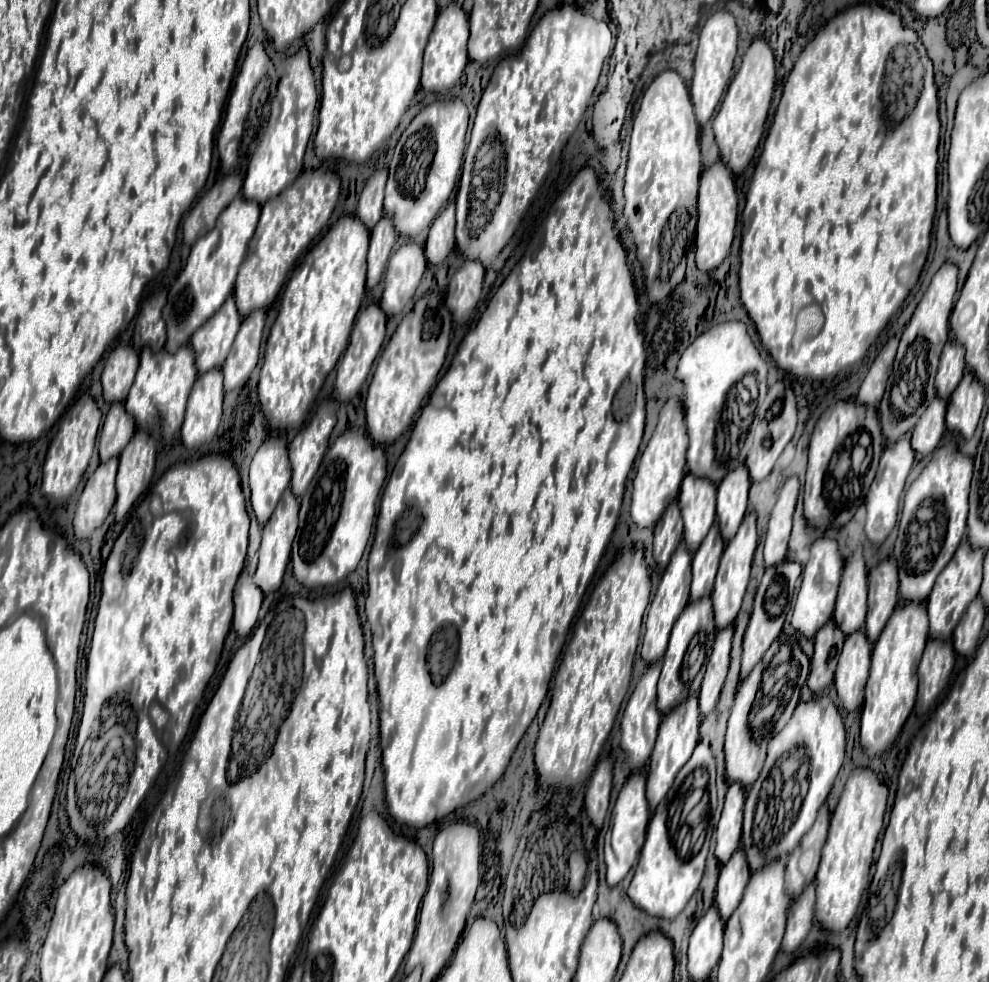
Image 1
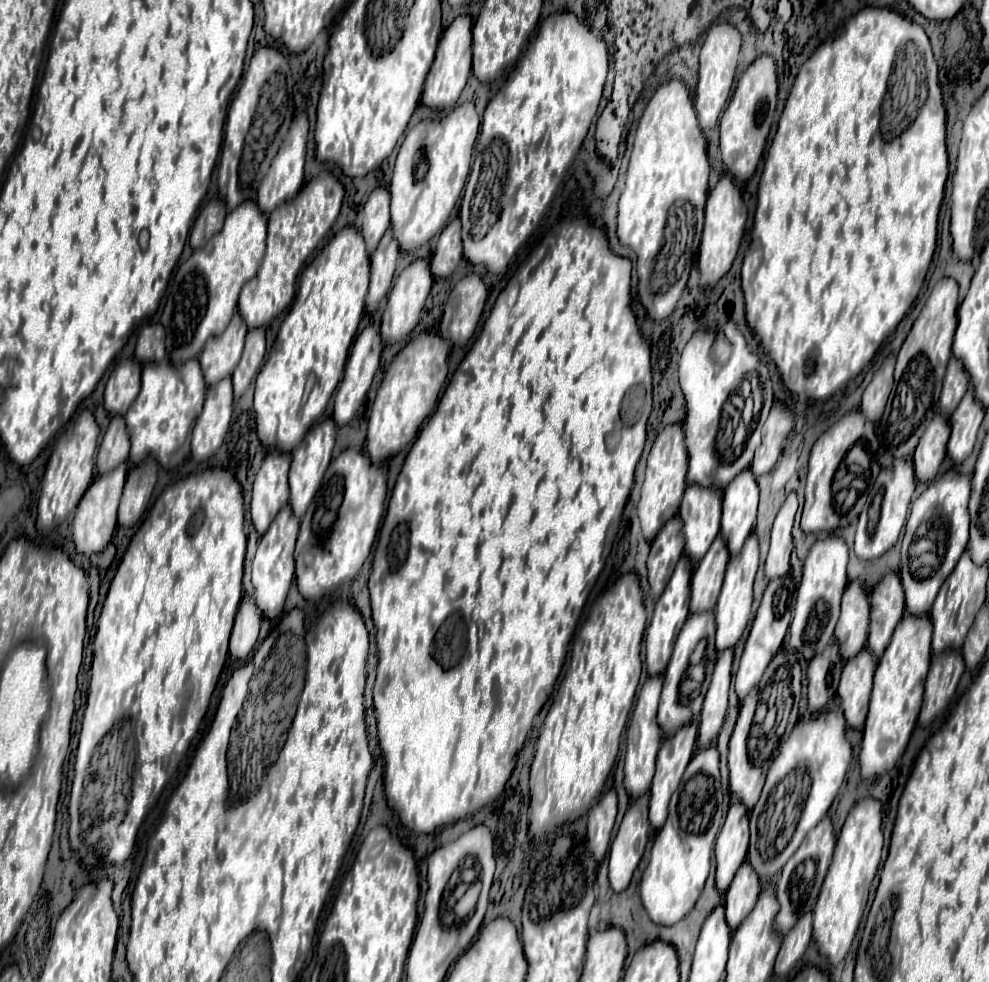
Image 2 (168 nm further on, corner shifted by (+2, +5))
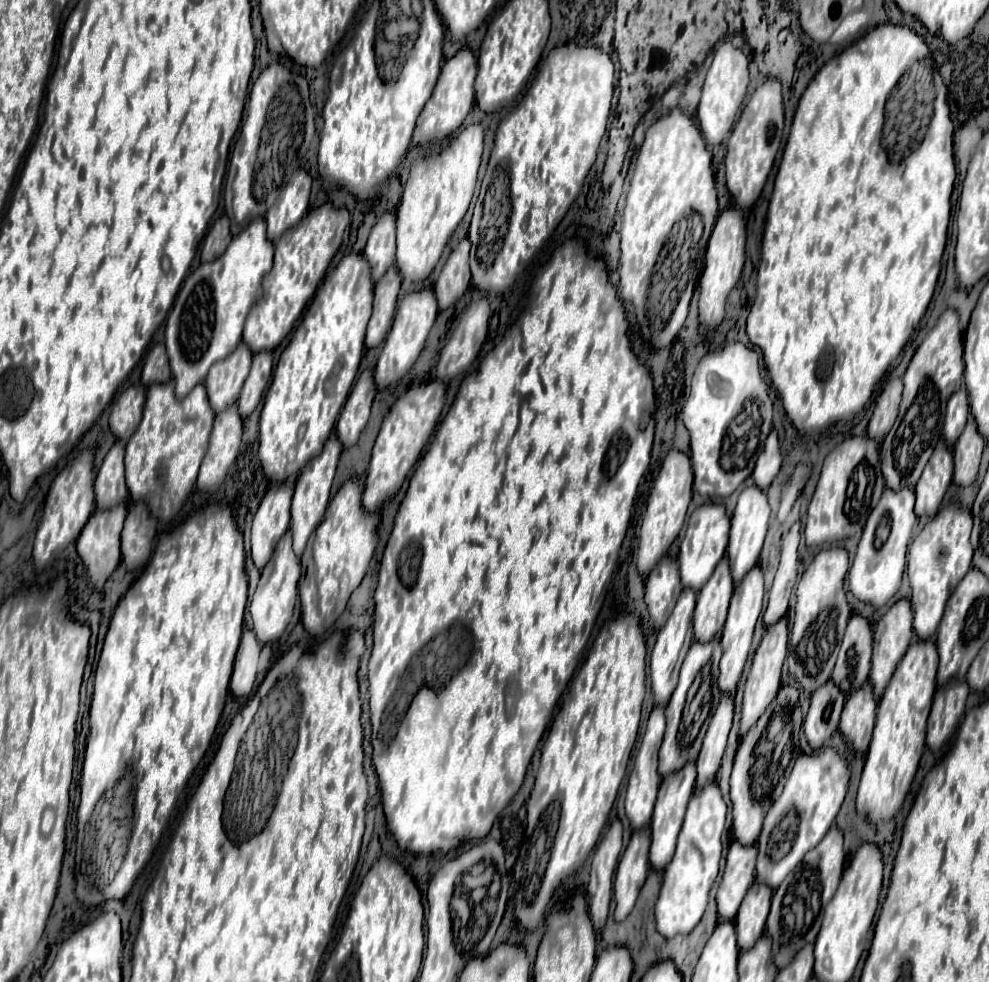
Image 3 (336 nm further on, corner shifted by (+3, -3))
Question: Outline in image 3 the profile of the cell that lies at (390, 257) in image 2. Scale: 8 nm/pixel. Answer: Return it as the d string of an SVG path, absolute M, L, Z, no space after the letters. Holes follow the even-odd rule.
M391 268L387 276L375 286L375 302L373 302L373 316L367 326L367 348L379 346L385 336L391 330L395 308L397 308L397 296L401 288L401 276L397 268Z

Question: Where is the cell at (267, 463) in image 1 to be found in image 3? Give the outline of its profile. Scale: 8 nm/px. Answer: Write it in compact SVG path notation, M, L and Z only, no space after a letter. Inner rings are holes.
M271 484L251 526L251 556L259 570L271 560L281 536L289 530L293 484Z

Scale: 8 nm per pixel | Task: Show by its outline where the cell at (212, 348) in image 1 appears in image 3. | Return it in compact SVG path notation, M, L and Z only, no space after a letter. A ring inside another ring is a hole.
M241 342L239 348L231 356L227 356L227 360L221 360L219 364L215 364L215 368L211 368L205 380L205 388L209 394L211 408L215 412L221 412L237 402L243 382L249 376L251 358L253 354Z

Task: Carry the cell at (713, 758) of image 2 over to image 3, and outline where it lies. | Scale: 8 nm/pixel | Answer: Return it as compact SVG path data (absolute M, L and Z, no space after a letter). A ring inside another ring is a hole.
M709 784L707 788L703 788L703 792L697 790L687 808L685 824L681 828L677 842L677 852L671 864L665 868L663 886L655 906L657 930L665 938L689 934L703 918L703 912L709 902L709 890L719 874L719 862L723 852L721 844L723 824L725 824L725 802L721 798L721 790L717 788L717 784Z

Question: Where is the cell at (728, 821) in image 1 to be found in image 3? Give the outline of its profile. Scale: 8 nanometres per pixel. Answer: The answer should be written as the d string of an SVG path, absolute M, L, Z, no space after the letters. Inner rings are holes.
M737 840L731 842L727 866L717 890L717 906L721 920L735 920L739 906L755 880L755 856L755 846L743 846Z

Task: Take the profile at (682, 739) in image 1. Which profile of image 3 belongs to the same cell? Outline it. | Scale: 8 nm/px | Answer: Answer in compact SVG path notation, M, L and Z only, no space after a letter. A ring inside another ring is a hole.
M685 764L683 770L671 774L671 776L665 776L663 782L661 782L661 788L659 788L659 798L657 798L657 804L655 804L655 812L653 812L653 820L651 820L651 854L649 854L649 862L651 862L651 868L657 870L657 872L663 872L673 854L675 854L675 844L677 844L677 836L681 832L681 826L683 826L683 818L685 818L685 810L687 810L687 804L689 804L689 798L695 790L695 764Z

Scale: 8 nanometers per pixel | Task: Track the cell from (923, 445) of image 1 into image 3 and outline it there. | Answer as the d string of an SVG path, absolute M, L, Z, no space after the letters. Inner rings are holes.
M939 442L921 480L917 482L915 512L921 518L933 518L941 508L945 492L953 478L953 452L947 444Z

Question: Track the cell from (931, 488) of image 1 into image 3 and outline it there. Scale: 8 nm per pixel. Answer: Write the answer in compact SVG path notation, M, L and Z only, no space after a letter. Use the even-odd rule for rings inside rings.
M949 504L939 510L939 516L921 530L921 534L911 542L909 548L909 580L913 588L913 628L919 640L931 640L937 634L939 622L945 612L945 604L963 576L971 570L973 546L971 546L971 526L973 520L957 504Z

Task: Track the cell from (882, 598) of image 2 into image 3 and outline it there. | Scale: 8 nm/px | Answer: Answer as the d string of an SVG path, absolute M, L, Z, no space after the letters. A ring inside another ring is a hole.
M909 600L893 604L875 624L873 634L873 668L869 682L877 698L885 692L897 664L913 640L913 610Z

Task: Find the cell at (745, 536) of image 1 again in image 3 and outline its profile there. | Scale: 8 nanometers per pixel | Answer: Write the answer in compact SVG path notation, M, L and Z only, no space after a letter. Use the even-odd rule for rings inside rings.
M755 566L743 580L743 584L735 586L733 598L731 598L731 606L729 606L729 616L725 622L725 630L723 630L723 638L721 638L721 646L723 646L723 658L721 658L721 676L719 676L719 688L723 694L733 696L737 692L737 684L741 680L745 662L749 658L749 650L751 650L751 642L753 642L753 632L755 632L755 624L757 618L761 614L761 604L763 604L763 572L759 570L759 566Z

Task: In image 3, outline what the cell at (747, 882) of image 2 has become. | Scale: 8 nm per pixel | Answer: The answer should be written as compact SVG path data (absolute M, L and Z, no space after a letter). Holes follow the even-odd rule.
M755 882L735 918L735 928L737 928L737 942L741 950L749 950L755 946L755 942L763 936L765 932L765 922L767 914L771 908L771 896L773 890L767 884Z

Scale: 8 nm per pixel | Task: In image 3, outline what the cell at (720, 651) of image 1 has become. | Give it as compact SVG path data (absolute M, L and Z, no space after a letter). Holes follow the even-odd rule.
M723 696L713 714L707 736L703 740L701 754L697 758L697 788L703 788L705 784L715 780L717 770L721 766L721 758L725 754L731 722L733 722L733 700L727 700L727 696Z

